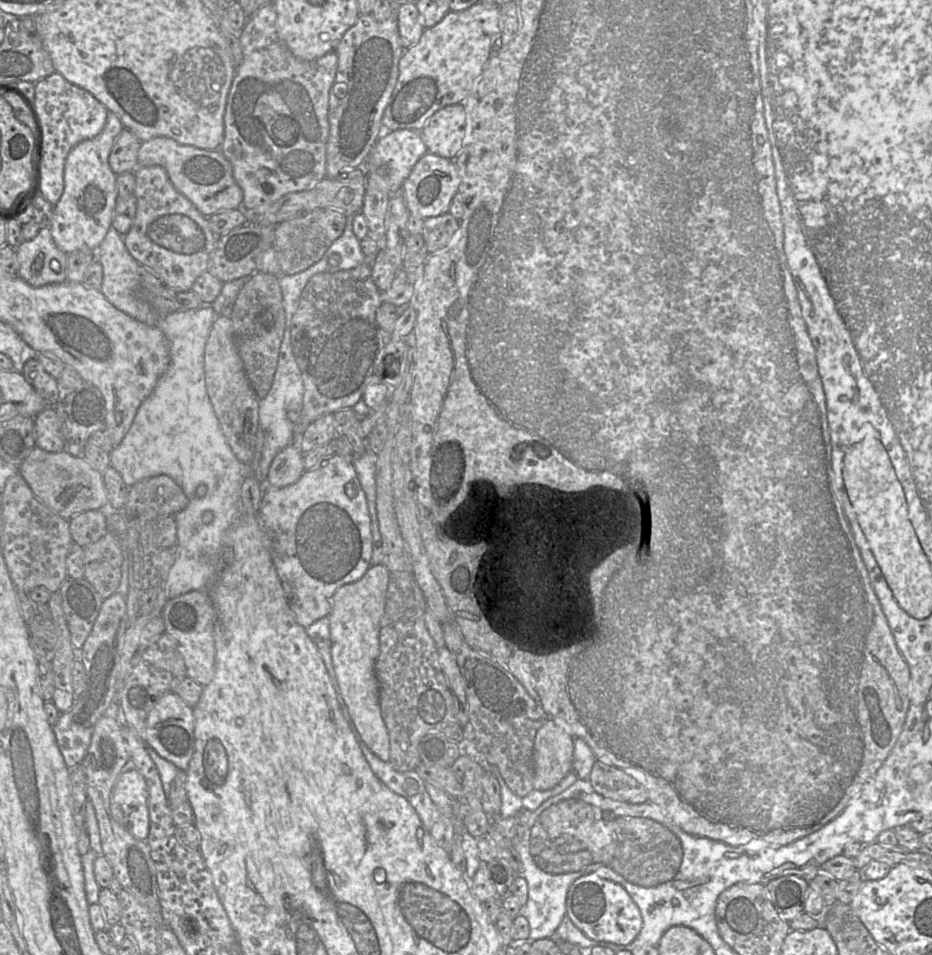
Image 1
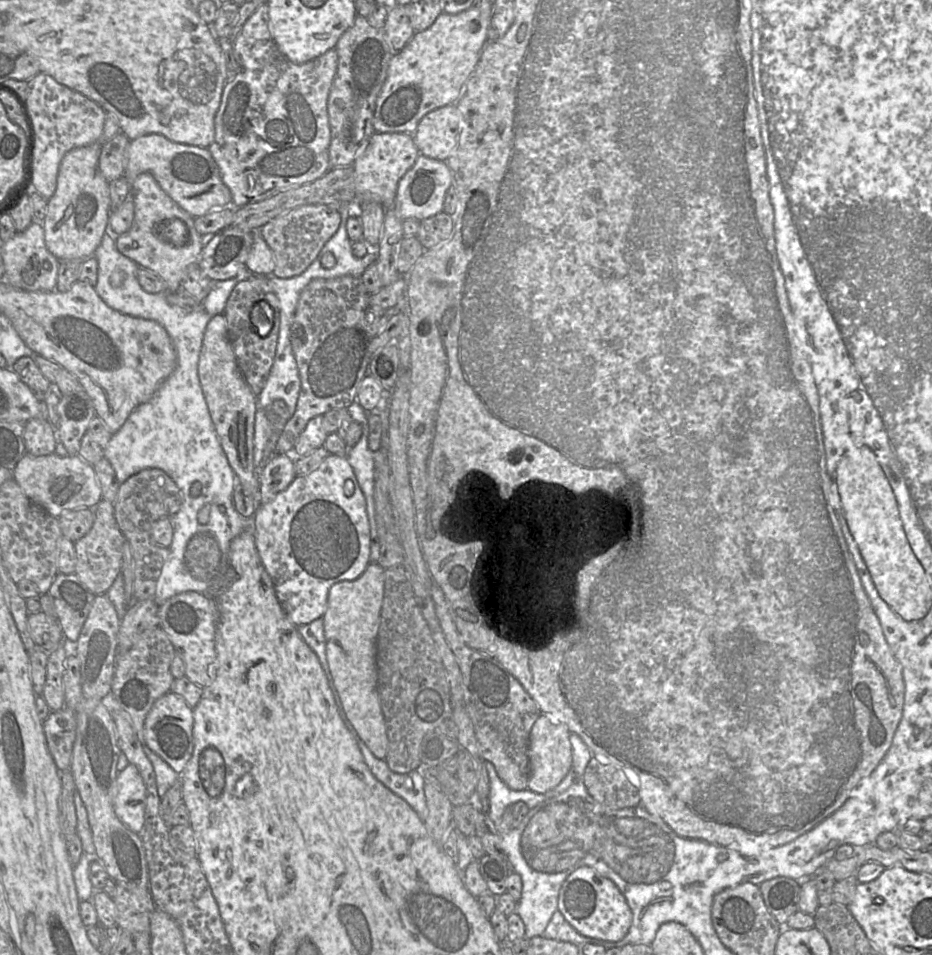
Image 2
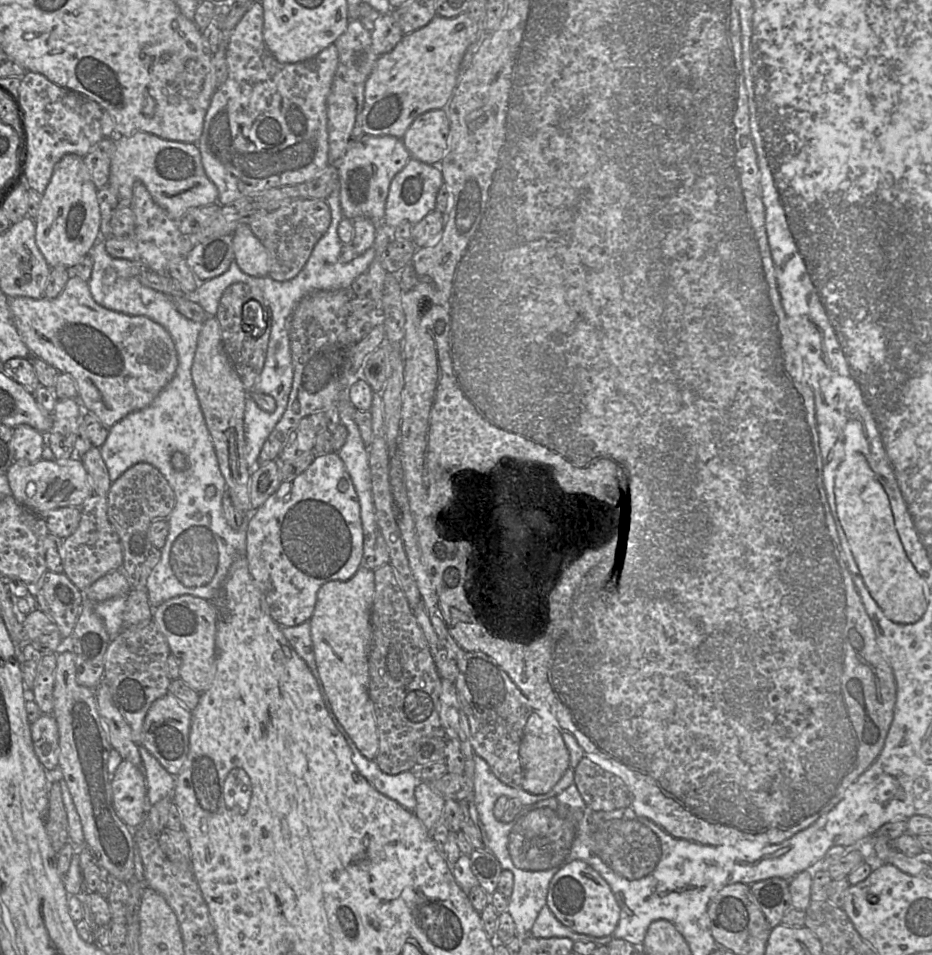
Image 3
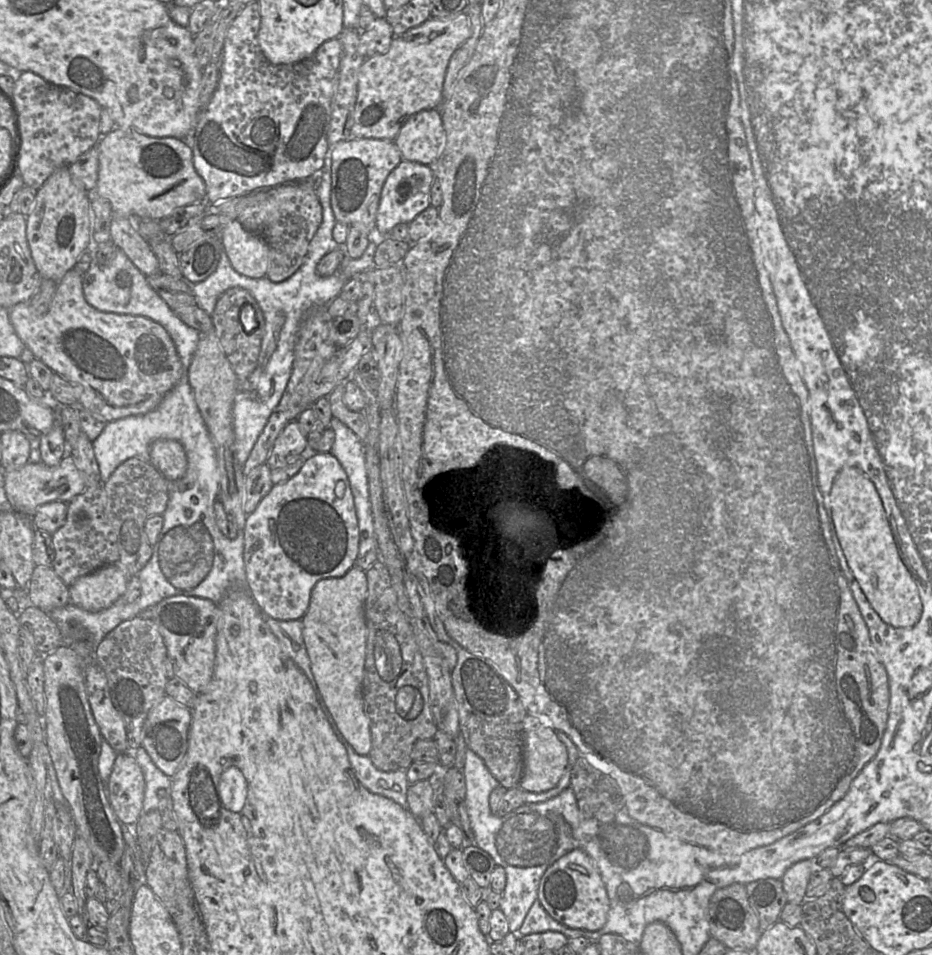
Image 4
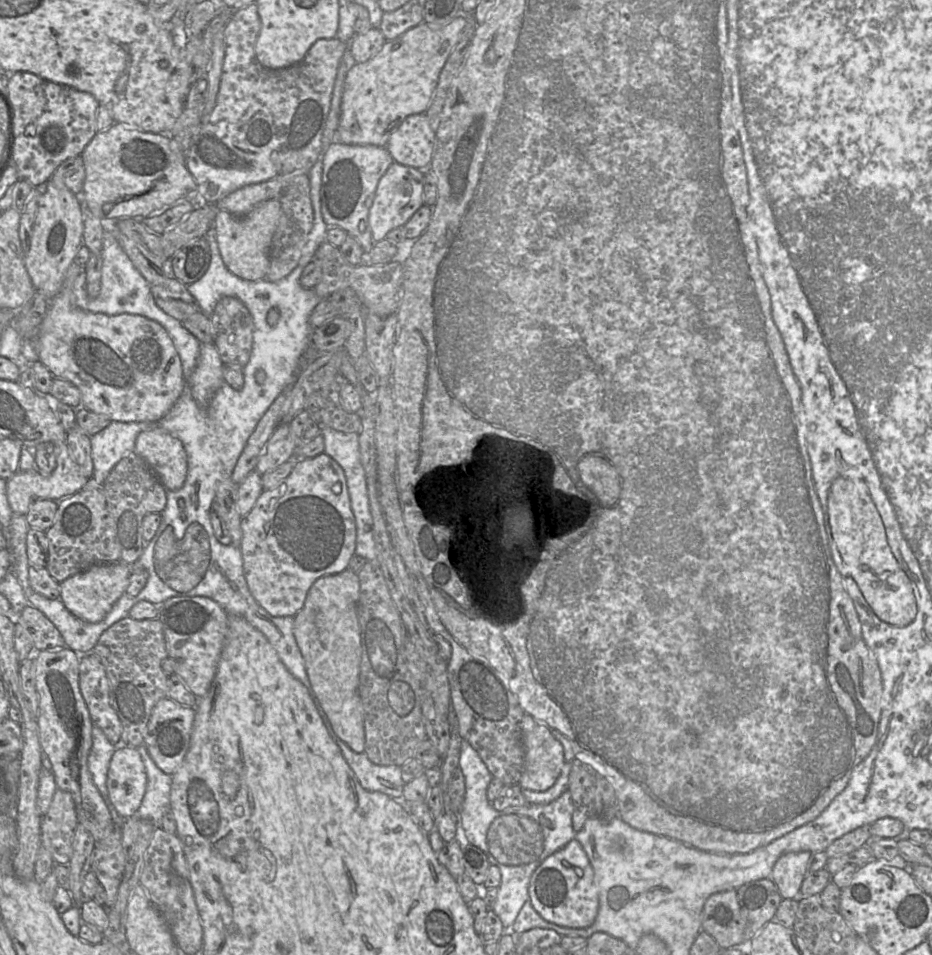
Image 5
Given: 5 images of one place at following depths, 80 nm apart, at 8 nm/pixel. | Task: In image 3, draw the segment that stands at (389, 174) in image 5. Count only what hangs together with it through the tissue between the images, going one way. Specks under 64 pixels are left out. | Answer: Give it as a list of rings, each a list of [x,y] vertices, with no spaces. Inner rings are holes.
[[[410,158],[391,181],[385,204],[384,223],[392,227],[397,227],[403,221],[416,224],[436,209],[437,196],[443,184],[443,175],[438,167]]]

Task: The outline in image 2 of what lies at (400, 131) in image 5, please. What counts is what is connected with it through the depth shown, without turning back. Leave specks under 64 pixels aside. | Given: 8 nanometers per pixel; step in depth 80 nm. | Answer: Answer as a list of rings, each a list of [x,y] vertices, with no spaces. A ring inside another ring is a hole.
[[[451,104],[426,114],[412,135],[421,155],[446,161],[457,146],[460,126],[460,112]]]

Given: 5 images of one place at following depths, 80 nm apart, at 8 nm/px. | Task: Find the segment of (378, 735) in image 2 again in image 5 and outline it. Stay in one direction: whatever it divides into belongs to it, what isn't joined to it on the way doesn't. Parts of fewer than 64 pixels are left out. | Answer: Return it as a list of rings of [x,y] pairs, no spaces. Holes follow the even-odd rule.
[[[345,570],[317,579],[308,591],[303,608],[294,617],[294,636],[303,656],[313,693],[326,713],[334,733],[356,753],[365,751],[362,705],[358,695],[361,659],[357,602],[360,583],[356,573]]]

